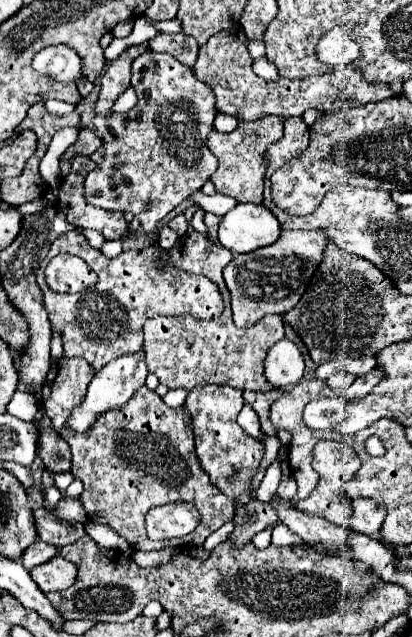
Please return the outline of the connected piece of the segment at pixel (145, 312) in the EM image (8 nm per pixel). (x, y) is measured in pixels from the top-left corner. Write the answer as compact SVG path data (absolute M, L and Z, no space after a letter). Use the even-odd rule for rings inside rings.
M69 230L61 234L47 254L47 258L37 268L37 284L43 290L45 310L49 314L49 322L55 332L61 334L63 340L63 356L79 356L85 358L95 370L101 370L107 362L127 354L137 352L143 346L143 324L145 320L165 314L179 316L191 314L195 318L217 318L223 314L225 304L219 292L219 286L207 276L195 276L181 270L173 270L167 264L167 250L163 250L161 258L165 258L165 274L161 270L153 270L153 248L147 246L143 250L121 252L117 258L107 258L101 250L89 246L87 238ZM61 252L77 254L83 258L89 268L97 274L97 284L81 294L59 294L49 290L45 284L43 272L49 260Z

